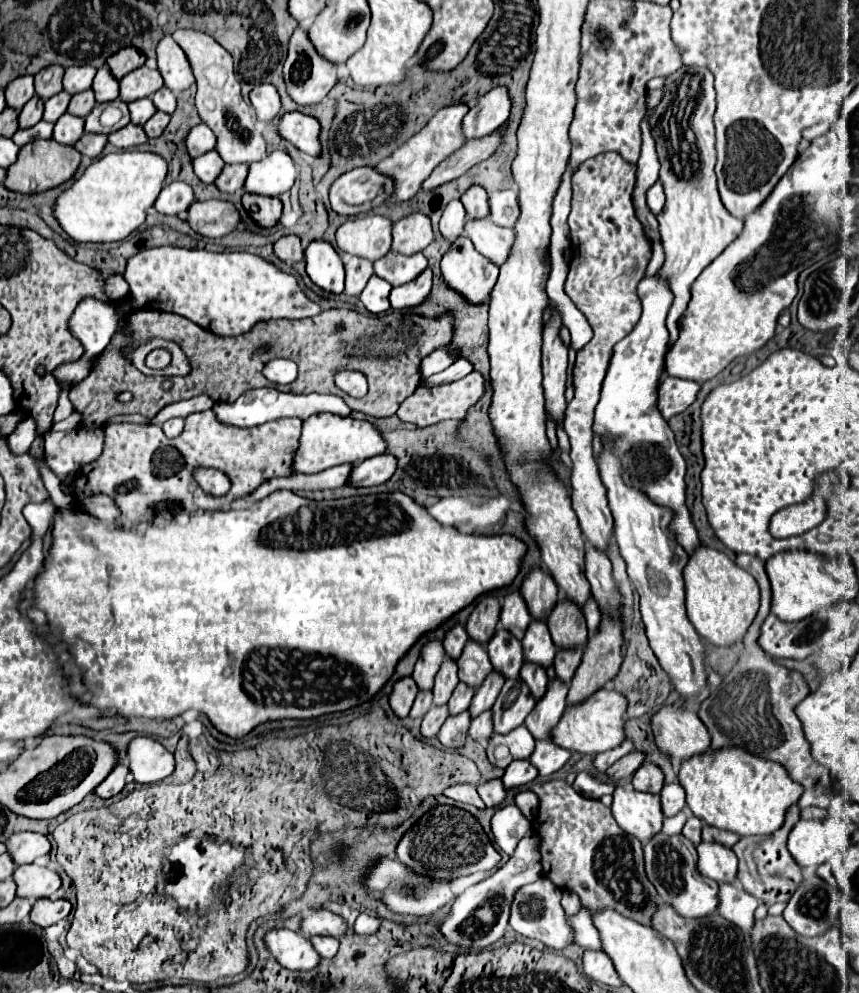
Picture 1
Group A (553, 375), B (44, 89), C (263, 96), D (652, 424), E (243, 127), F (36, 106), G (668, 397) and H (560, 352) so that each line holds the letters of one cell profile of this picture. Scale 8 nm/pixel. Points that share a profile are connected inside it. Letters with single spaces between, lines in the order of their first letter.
A H
B
C
D
E
F
G

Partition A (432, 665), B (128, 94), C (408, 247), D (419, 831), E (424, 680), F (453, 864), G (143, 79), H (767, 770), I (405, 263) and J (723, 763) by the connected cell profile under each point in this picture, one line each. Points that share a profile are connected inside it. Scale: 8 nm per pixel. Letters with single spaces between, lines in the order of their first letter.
A E
B G
C
D F
H J
I

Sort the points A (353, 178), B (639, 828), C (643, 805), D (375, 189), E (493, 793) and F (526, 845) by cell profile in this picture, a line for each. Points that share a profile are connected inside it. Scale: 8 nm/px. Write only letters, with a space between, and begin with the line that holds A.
A D
B C
E
F

